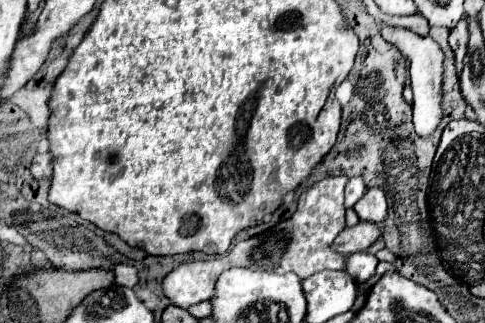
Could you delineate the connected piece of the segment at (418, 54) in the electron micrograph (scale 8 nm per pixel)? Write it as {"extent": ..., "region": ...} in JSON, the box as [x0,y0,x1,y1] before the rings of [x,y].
{"extent":[383,27,445,139],"region":[[[385,27],[383,37],[389,43],[395,43],[401,49],[401,53],[409,59],[409,79],[411,79],[411,89],[415,95],[413,123],[415,123],[417,135],[423,139],[429,139],[443,119],[443,61],[445,61],[445,55],[431,37],[419,37],[417,33],[409,31],[409,29]]]}

